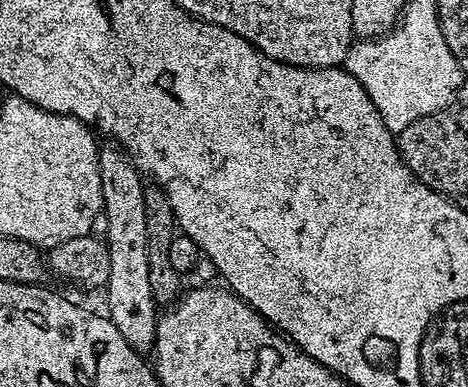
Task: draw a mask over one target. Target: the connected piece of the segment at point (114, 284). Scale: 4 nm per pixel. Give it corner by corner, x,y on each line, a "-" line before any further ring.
106,143
98,150
100,163
100,187
102,188
102,212
108,217
108,231
104,238
108,247
110,270
108,283
104,286
106,293
106,309
110,322
124,335
124,339
135,351
150,351
154,347
154,336
158,330
159,314
156,312
152,287
148,283
148,230
144,223
144,178
138,172
130,158
122,152
119,146

